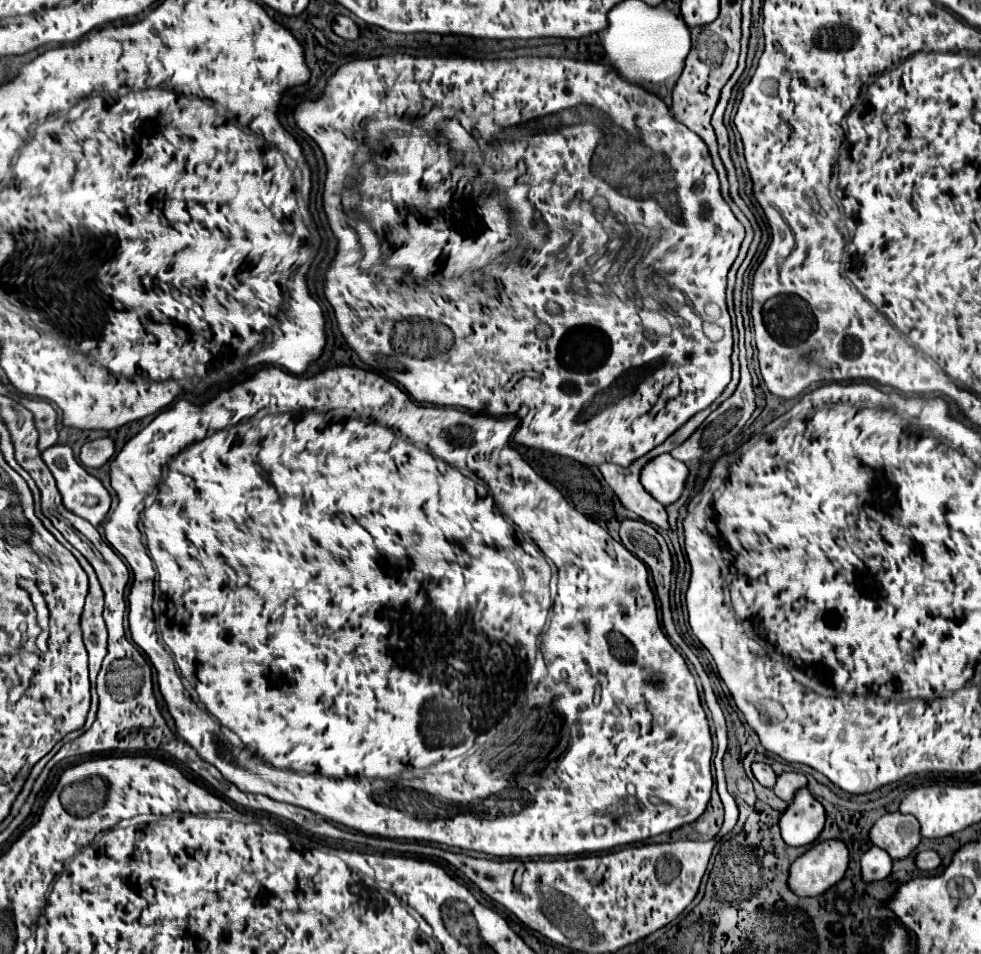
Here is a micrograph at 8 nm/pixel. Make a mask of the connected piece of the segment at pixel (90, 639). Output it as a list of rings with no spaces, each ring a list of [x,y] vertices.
[[[82,554],[76,556],[80,564],[84,566],[88,578],[90,578],[90,592],[86,596],[86,606],[82,612],[82,636],[86,646],[106,646],[106,624],[102,618],[102,606],[104,606],[104,594],[98,584],[98,578],[86,558]]]

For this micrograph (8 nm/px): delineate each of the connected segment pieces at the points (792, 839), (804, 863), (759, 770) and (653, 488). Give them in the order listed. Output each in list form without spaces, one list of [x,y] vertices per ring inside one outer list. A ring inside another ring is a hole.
[[[796,792],[792,804],[780,816],[782,838],[788,846],[808,846],[812,844],[824,828],[824,808],[808,792]]]
[[[838,840],[816,842],[790,866],[788,888],[800,898],[812,898],[832,888],[848,868],[848,848]]]
[[[754,762],[754,764],[752,764],[752,772],[754,772],[754,778],[756,778],[762,786],[766,786],[766,788],[772,788],[772,786],[776,784],[776,774],[774,774],[774,770],[772,770],[768,764],[764,764],[764,762]]]
[[[662,454],[644,466],[640,482],[660,504],[670,506],[682,496],[686,478],[686,464],[670,454]]]

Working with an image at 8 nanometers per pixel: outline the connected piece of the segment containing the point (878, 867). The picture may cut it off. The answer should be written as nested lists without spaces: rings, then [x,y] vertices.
[[[872,846],[868,852],[862,854],[860,866],[862,866],[862,882],[878,882],[890,874],[892,860],[884,850]]]

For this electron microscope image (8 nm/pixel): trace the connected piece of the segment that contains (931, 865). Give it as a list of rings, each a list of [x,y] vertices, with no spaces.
[[[928,850],[928,852],[918,852],[916,856],[916,866],[920,870],[934,870],[940,866],[940,856],[934,852],[934,850]]]

